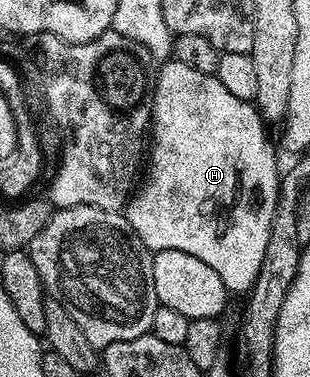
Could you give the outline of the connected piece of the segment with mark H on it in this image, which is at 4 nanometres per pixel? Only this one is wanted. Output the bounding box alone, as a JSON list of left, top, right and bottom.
[123,61,279,292]

